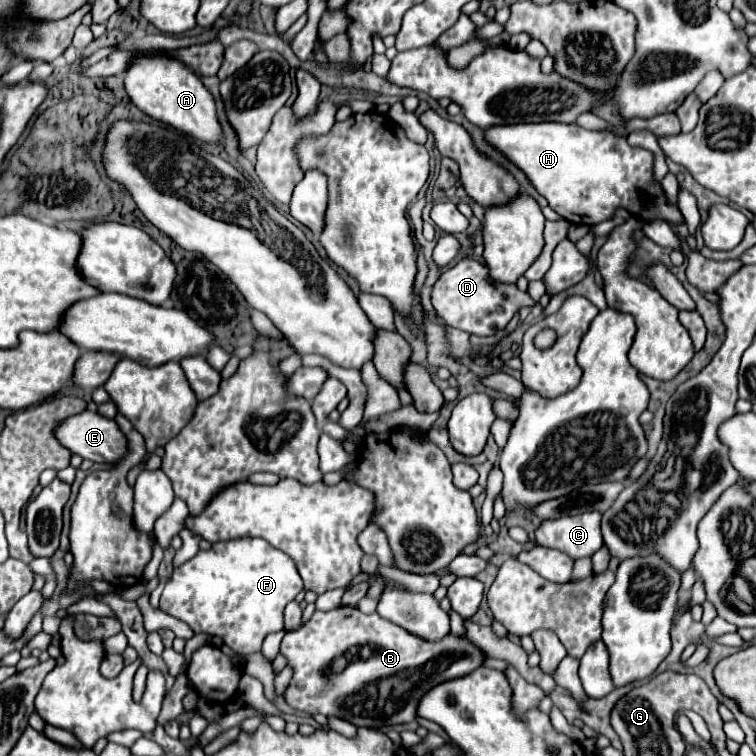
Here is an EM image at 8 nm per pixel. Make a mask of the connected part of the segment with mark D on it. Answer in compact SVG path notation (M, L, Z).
M464 257L458 265L444 271L432 289L432 305L438 317L446 325L472 335L494 335L496 331L508 325L512 315L522 305L532 305L532 303L534 301L516 285L492 281L488 267L472 257Z

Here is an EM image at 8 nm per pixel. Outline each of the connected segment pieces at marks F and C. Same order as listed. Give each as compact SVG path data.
M244 537L218 541L208 551L198 551L190 561L176 567L162 591L160 609L188 623L194 633L216 635L222 637L224 643L238 653L254 653L260 651L262 641L268 633L284 629L284 607L294 601L300 591L304 591L300 573L286 553L270 547L260 537Z
M598 511L544 519L536 529L536 545L552 547L572 559L592 557L604 545Z

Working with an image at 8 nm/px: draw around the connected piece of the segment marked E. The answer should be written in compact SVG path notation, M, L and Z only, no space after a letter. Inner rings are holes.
M84 411L80 415L74 415L74 417L66 419L66 423L58 425L56 435L58 435L58 439L60 439L60 443L64 447L74 451L82 459L92 459L94 463L114 465L114 463L120 463L128 455L128 451L130 451L128 449L128 439L120 431L116 421L102 417L98 411Z

